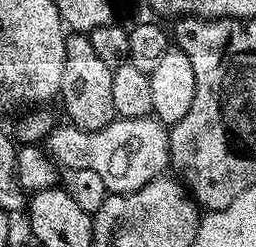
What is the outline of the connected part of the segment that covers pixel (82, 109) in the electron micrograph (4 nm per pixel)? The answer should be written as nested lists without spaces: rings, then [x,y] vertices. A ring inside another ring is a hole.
[[[77,32],[71,33],[66,39],[64,48],[64,80],[60,103],[66,109],[69,125],[81,130],[99,130],[108,128],[115,120],[112,108],[112,76],[113,69],[104,60],[100,60],[92,49],[89,36]]]

